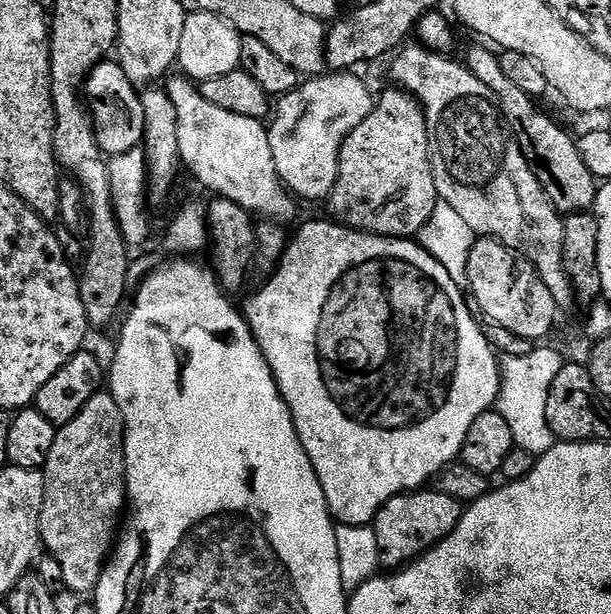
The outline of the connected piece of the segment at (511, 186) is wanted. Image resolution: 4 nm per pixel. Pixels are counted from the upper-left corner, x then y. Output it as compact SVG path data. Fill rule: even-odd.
M421 45L408 46L403 46L393 56L395 59L390 67L390 75L398 82L395 84L401 90L410 92L417 99L426 115L430 134L430 160L439 200L452 205L452 209L464 217L475 236L498 239L505 247L530 260L538 268L544 285L548 285L548 293L552 293L559 308L566 309L569 303L575 302L575 298L562 260L563 216L544 193L520 145L514 140L514 134L506 126L506 120L498 108L498 98L492 89L488 89L488 85L481 83L480 77L473 75L459 60L457 63L454 57L439 55Z

